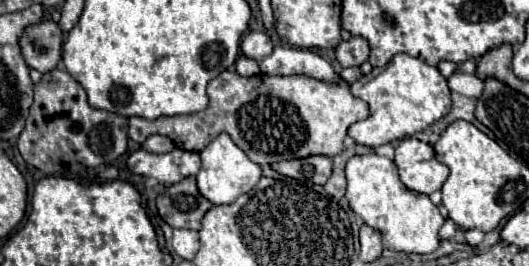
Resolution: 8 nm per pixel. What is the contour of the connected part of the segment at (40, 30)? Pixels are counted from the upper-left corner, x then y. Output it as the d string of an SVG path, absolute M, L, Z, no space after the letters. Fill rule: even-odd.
M44 20L24 30L24 36L20 38L20 48L26 64L46 74L54 70L62 60L62 42L64 34L60 32L58 24L54 24L52 20Z

